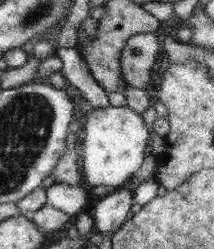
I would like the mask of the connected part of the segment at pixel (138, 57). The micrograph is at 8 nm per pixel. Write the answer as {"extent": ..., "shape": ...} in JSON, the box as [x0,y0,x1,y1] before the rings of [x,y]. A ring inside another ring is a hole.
{"extent":[119,33,161,89],"shape":[[[140,33],[125,43],[119,60],[123,78],[129,86],[150,89],[151,66],[157,60],[161,38],[153,33]]]}

